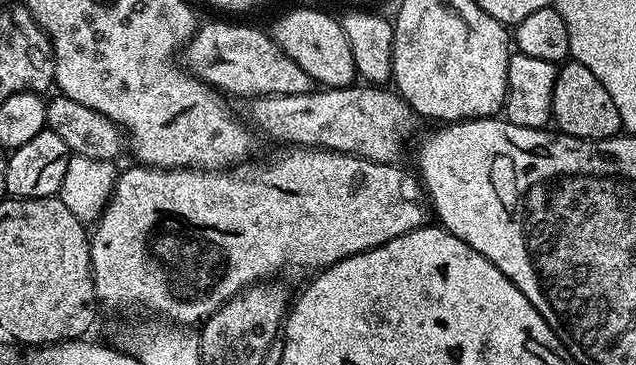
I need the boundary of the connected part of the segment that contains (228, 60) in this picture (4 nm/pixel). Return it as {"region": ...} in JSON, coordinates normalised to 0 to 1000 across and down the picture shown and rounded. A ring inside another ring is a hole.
{"region":[[[325,63],[311,77],[307,99],[285,142],[285,173],[316,227],[327,227],[347,255],[399,266],[404,260],[472,260],[491,247],[492,222],[467,167],[450,151],[418,82],[387,74],[382,63]]]}

